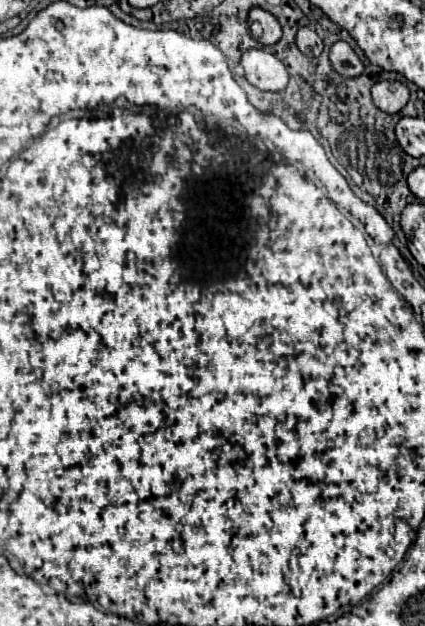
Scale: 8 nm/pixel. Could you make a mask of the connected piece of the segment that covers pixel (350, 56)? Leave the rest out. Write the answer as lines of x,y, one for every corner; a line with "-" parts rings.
336,42
332,44
330,48
330,62
332,62
332,68
342,74
342,76
348,76
348,78
354,78
354,76
360,76
362,70
364,70
364,64
362,60
356,56
356,52
346,44
346,42

